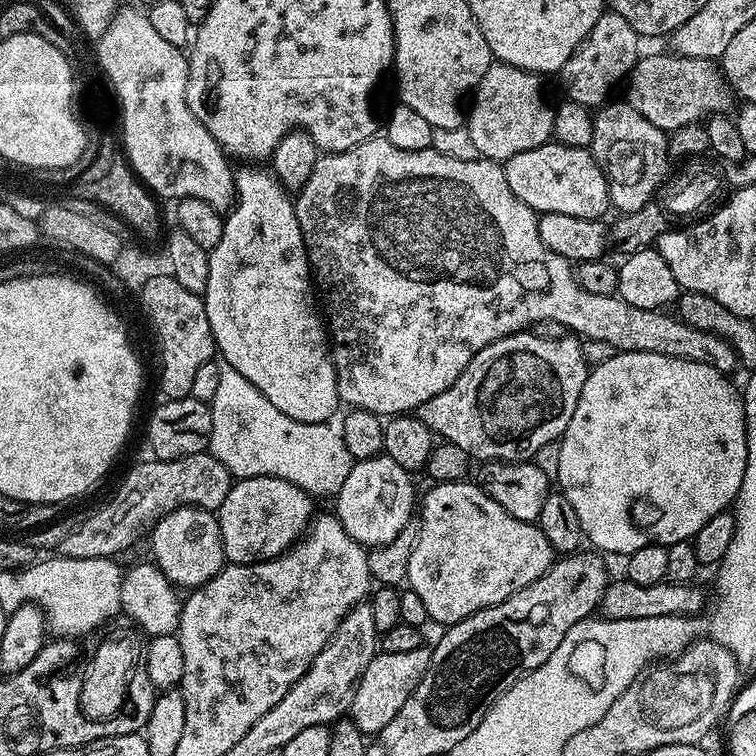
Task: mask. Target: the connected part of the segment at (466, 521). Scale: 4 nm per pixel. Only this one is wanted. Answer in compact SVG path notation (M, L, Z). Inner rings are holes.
M433 483L432 489L424 496L424 505L421 503L418 508L420 533L414 554L410 554L406 584L414 590L414 594L418 594L418 598L422 598L429 621L437 620L440 626L457 624L478 610L506 602L510 594L542 578L542 574L546 574L554 563L552 547L550 542L546 542L546 534L542 534L539 523L506 514L506 510L502 510L502 506L498 506L498 502L494 502L494 498L490 498L479 483L468 483Z

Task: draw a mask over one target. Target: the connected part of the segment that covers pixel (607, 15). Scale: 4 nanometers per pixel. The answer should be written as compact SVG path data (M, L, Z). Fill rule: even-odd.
M605 10L598 18L598 22L594 22L594 30L586 34L578 50L570 54L566 66L558 73L559 79L564 79L564 88L568 91L567 99L589 106L603 105L611 97L608 95L619 84L621 87L636 67L636 62L642 55L640 44L642 44L642 37L635 32L629 22L626 22L625 18Z

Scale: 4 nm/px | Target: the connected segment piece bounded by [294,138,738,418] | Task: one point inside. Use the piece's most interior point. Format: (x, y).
(420, 261)

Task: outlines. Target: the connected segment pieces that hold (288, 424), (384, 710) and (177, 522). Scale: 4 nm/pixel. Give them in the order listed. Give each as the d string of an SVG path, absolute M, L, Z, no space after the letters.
M221 363L218 391L210 401L212 437L208 447L214 458L237 477L273 476L282 478L313 497L335 497L353 466L343 436L331 423L298 422L273 406L234 366Z
M421 646L418 650L410 650L406 654L380 652L373 658L370 666L366 666L366 674L362 674L358 682L350 709L350 718L360 727L361 732L365 734L380 732L382 726L386 726L386 722L390 722L390 718L394 718L394 714L402 710L402 702L406 702L406 698L414 694L418 682L422 682L430 666L431 657L432 648Z
M176 508L152 525L151 536L151 559L163 570L166 578L181 589L201 588L224 569L226 561L220 522L207 508Z

